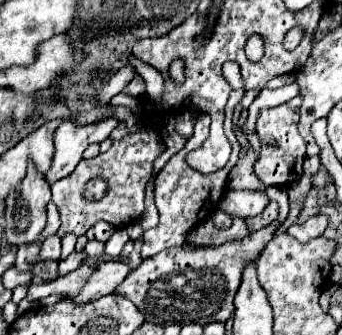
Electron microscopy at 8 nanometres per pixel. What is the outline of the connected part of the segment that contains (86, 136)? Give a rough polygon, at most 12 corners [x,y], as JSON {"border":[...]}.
{"border":[[115,117],[55,131],[47,183],[67,177],[89,143],[101,143],[119,125]]}

